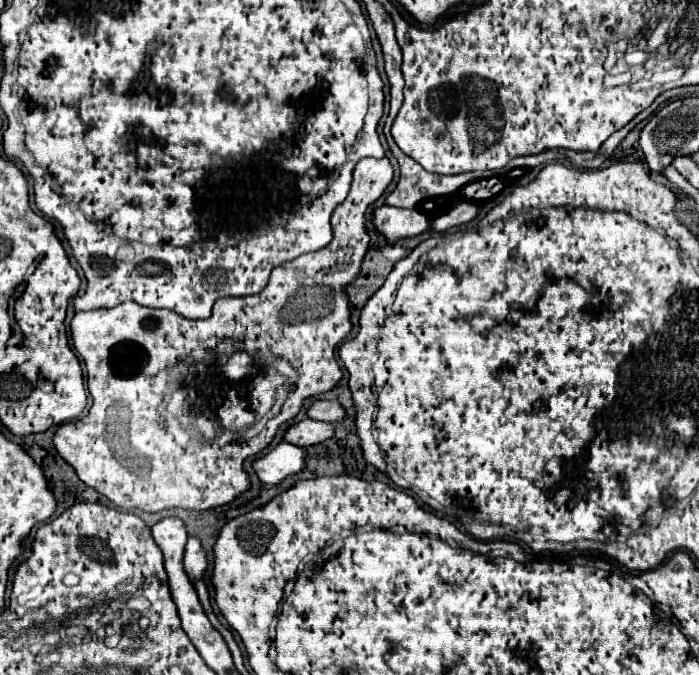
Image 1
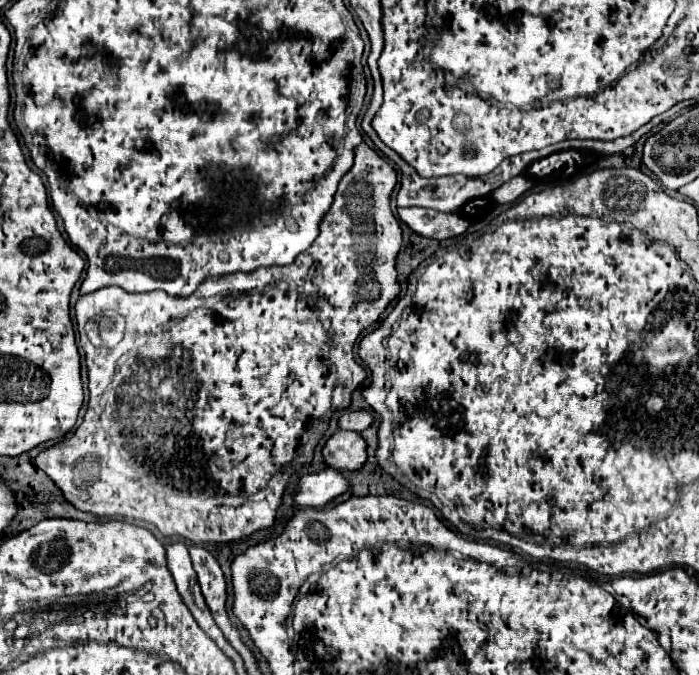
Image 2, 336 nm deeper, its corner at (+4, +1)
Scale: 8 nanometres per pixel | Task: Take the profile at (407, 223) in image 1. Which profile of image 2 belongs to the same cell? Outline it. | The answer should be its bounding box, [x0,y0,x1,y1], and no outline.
[398,207,471,241]

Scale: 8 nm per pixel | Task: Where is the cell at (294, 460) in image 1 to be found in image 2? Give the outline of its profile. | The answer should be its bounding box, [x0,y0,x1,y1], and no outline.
[293,467,347,507]

